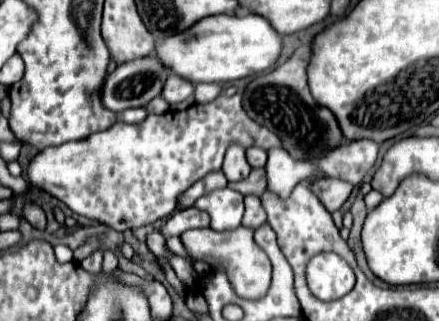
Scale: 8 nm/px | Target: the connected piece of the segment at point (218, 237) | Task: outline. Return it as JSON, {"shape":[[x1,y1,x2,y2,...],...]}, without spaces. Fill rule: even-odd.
{"shape":[[237,227,235,231,213,231,213,229,193,229,183,233,181,243,189,257,193,261,205,261,211,265,211,269,223,269,227,273,227,279,231,281,235,293,243,299,259,299,263,293,267,293,271,285,272,266,259,245,253,241,253,229]]}

